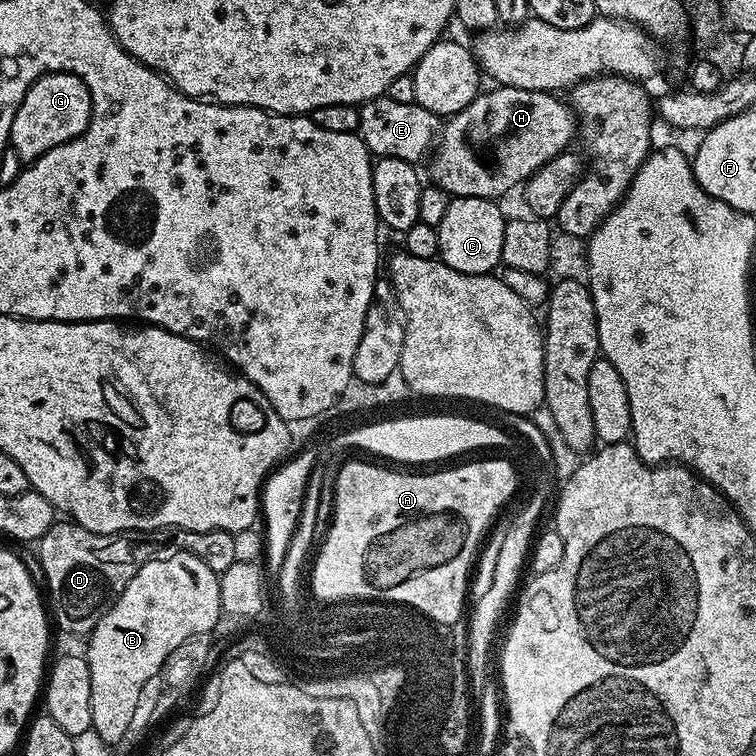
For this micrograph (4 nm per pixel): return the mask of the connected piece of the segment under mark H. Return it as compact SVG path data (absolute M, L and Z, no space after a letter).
M492 86L492 89L481 91L480 95L474 98L474 102L470 102L470 106L466 106L466 110L462 110L458 114L447 117L442 124L442 135L439 137L438 143L435 145L434 151L431 153L430 161L432 165L429 166L428 172L431 183L437 184L442 190L446 190L449 196L455 198L458 196L473 196L474 198L486 198L487 200L496 200L507 194L511 188L519 189L525 180L528 180L534 173L542 166L546 166L546 162L558 155L558 153L565 151L569 147L568 144L578 132L578 121L569 105L560 101L559 95L551 92L535 92L534 90L518 90L517 88L505 88L503 86Z

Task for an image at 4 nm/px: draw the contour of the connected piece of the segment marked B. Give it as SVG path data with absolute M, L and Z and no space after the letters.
M173 547L173 552L168 552L165 556L152 556L148 561L141 563L137 567L134 578L130 578L130 586L126 586L126 590L122 590L122 594L114 602L114 606L103 618L94 626L94 630L87 637L88 652L86 651L86 659L90 666L90 706L92 707L92 730L96 731L102 741L113 746L121 742L122 736L126 730L130 730L131 718L141 707L140 695L144 692L144 687L151 682L152 679L161 675L161 668L170 654L174 654L174 650L178 646L182 646L187 640L192 640L197 636L203 636L211 633L211 628L215 626L219 620L222 620L222 609L220 606L220 578L217 572L210 570L210 566L206 566L206 562L202 562L202 558L198 558L192 552L185 552L183 548Z

